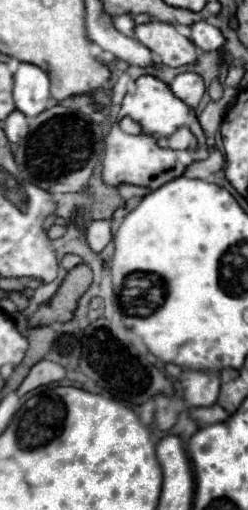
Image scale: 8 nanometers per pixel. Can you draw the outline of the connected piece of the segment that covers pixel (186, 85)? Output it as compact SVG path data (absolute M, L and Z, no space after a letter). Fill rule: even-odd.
M183 71L175 77L175 81L171 83L171 89L179 99L185 99L185 103L189 103L189 107L195 109L205 93L205 83L203 83L201 75Z

